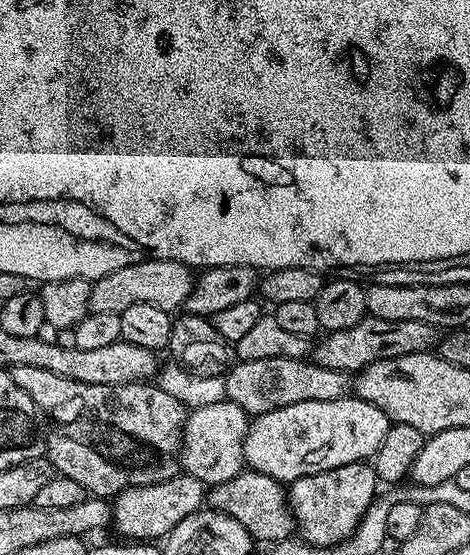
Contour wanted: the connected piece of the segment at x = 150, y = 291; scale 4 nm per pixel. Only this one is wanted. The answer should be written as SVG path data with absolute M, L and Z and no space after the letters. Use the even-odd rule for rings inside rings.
M155 259L131 263L127 267L119 267L119 271L98 277L93 282L89 311L99 315L115 315L127 311L127 307L135 307L135 303L151 303L151 307L177 311L191 295L194 280L194 270L178 261Z

